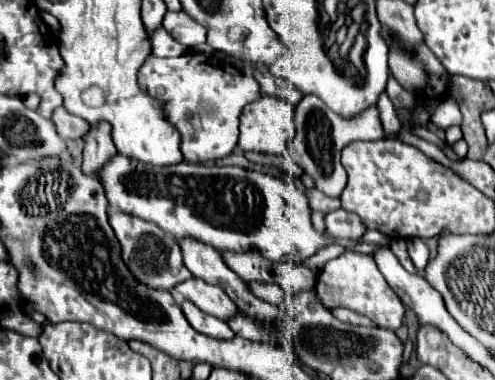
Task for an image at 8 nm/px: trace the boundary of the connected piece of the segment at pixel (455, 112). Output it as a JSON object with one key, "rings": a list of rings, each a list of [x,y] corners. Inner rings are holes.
{"rings":[[[451,99],[443,101],[437,107],[437,111],[431,115],[431,123],[435,123],[437,127],[443,127],[443,129],[447,129],[451,125],[461,125],[461,111],[459,111],[457,103]]]}

